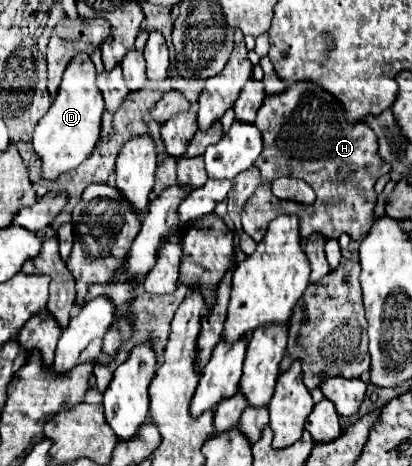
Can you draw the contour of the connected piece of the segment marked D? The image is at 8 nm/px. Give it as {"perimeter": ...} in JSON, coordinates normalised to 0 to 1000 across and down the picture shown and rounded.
{"perimeter":[[[197,112],[197,120],[182,120],[167,133],[167,146],[158,146],[148,189],[114,236],[114,245],[90,262],[85,288],[80,288],[80,318],[104,343],[100,378],[109,386],[133,386],[153,369],[167,369],[187,361],[201,343],[221,335],[231,322],[231,309],[245,288],[245,249],[250,249],[250,215],[245,197],[231,180],[231,142],[216,124],[216,116]]]}

